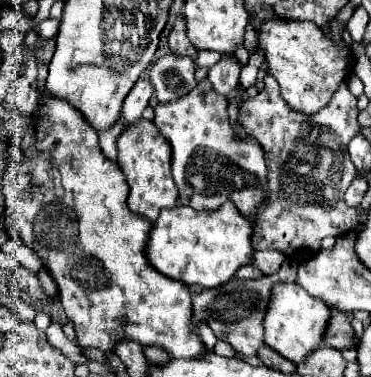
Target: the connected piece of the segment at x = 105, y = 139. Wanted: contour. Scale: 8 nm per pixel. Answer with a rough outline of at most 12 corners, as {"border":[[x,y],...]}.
{"border":[[123,120],[111,130],[99,132],[99,146],[117,162],[115,140],[123,132]]}

